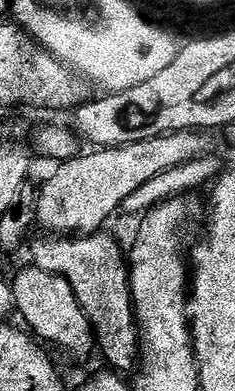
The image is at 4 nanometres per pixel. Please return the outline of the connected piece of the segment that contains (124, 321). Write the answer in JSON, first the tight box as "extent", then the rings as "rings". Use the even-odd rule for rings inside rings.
{"extent":[31,233,142,373],"rings":[[[97,233],[95,235],[81,235],[69,238],[67,241],[52,241],[47,243],[40,239],[33,242],[31,262],[38,269],[42,269],[51,275],[60,275],[74,289],[74,293],[80,302],[80,308],[86,313],[88,320],[92,322],[92,334],[96,337],[96,345],[99,354],[104,354],[104,359],[109,368],[116,373],[131,372],[137,366],[142,354],[140,345],[140,329],[136,322],[136,311],[132,307],[132,290],[128,280],[129,260],[120,252],[116,239],[112,235]]]}

